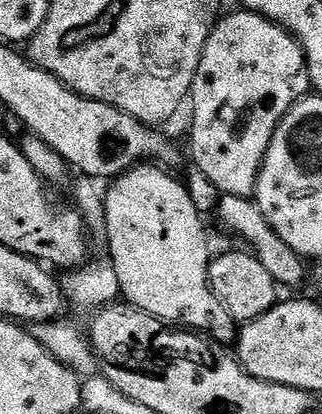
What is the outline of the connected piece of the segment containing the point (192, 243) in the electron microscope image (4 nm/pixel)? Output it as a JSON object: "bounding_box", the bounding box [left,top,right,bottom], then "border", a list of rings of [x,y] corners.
{"bounding_box":[104,162,235,341],"border":[[[145,162],[140,166],[134,167],[133,171],[126,172],[124,176],[118,176],[112,181],[113,184],[107,188],[105,192],[105,234],[104,239],[109,240],[108,259],[111,261],[115,270],[115,278],[120,295],[124,297],[128,303],[132,304],[141,312],[146,312],[155,317],[155,319],[164,322],[169,326],[177,326],[173,324],[186,324],[189,328],[198,328],[201,332],[206,332],[209,336],[214,336],[217,340],[232,341],[235,336],[235,321],[229,317],[227,310],[223,310],[223,306],[215,298],[215,294],[209,289],[209,261],[211,259],[211,251],[209,252],[209,240],[205,237],[205,224],[202,214],[195,208],[195,203],[189,197],[189,191],[186,185],[176,180],[173,176],[168,176],[161,168],[152,168],[152,163]]]}

